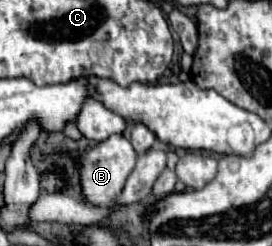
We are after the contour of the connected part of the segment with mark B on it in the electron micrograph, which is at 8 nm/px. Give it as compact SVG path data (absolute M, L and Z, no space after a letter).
M112 135L110 139L98 143L96 147L78 153L74 161L78 163L78 171L80 171L80 187L82 187L84 201L94 207L112 209L124 189L126 177L132 173L132 167L136 165L136 157L138 157L136 151L132 149L130 141L124 135Z

